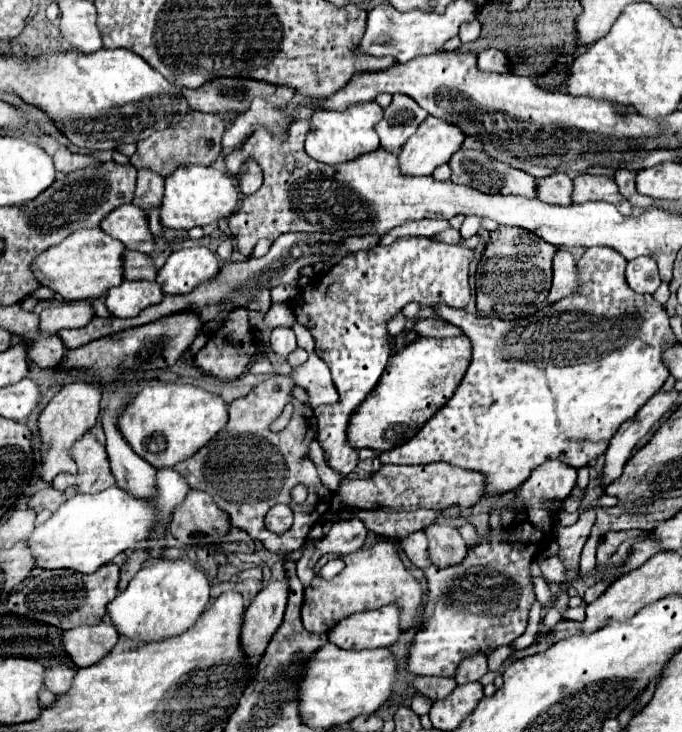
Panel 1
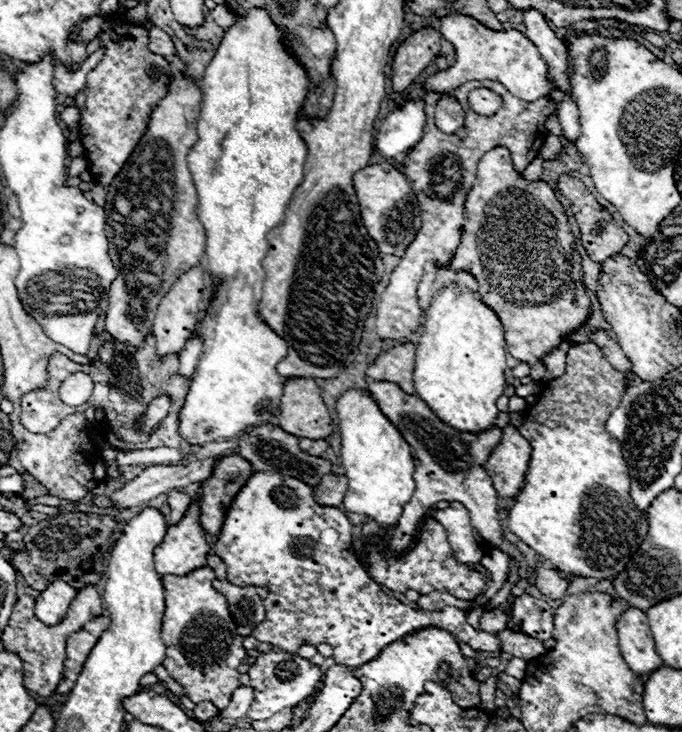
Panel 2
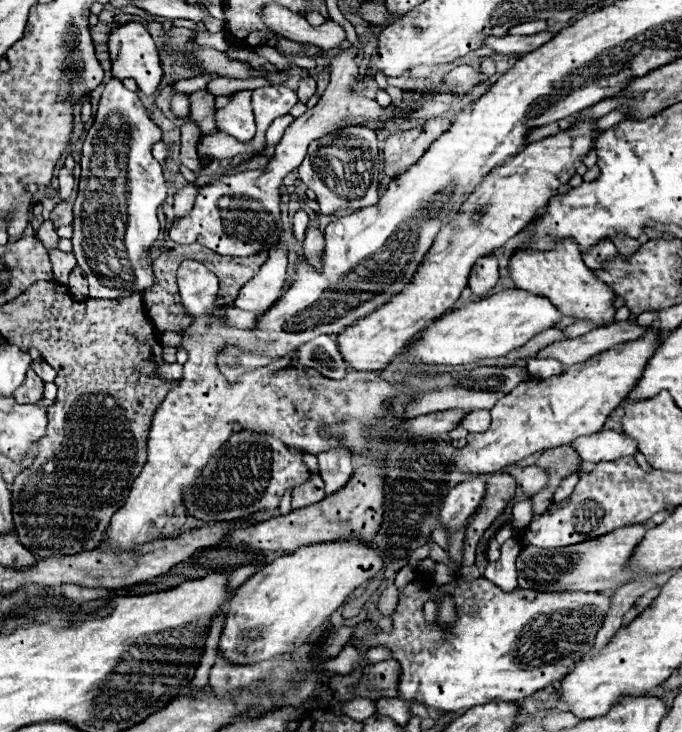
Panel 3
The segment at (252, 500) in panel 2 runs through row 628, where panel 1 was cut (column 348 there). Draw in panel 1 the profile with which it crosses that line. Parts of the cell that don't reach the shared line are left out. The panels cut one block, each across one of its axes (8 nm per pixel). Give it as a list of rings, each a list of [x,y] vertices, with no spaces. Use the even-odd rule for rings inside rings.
[[[400,238],[392,246],[376,246],[372,250],[360,250],[356,254],[344,256],[328,274],[324,274],[324,278],[316,280],[314,290],[302,290],[300,296],[290,302],[296,320],[310,328],[316,342],[316,354],[332,370],[332,380],[340,394],[340,400],[336,404],[318,406],[314,410],[314,416],[318,420],[316,440],[324,448],[328,466],[340,474],[340,480],[346,480],[348,474],[354,472],[358,464],[358,450],[354,450],[346,440],[350,414],[374,390],[390,358],[390,340],[386,330],[388,318],[398,314],[408,302],[418,302],[422,306],[434,306],[438,302],[446,302],[448,306],[464,308],[470,300],[468,266],[472,258],[474,250],[464,248],[462,244],[444,244],[444,242],[434,242],[432,238]]]

